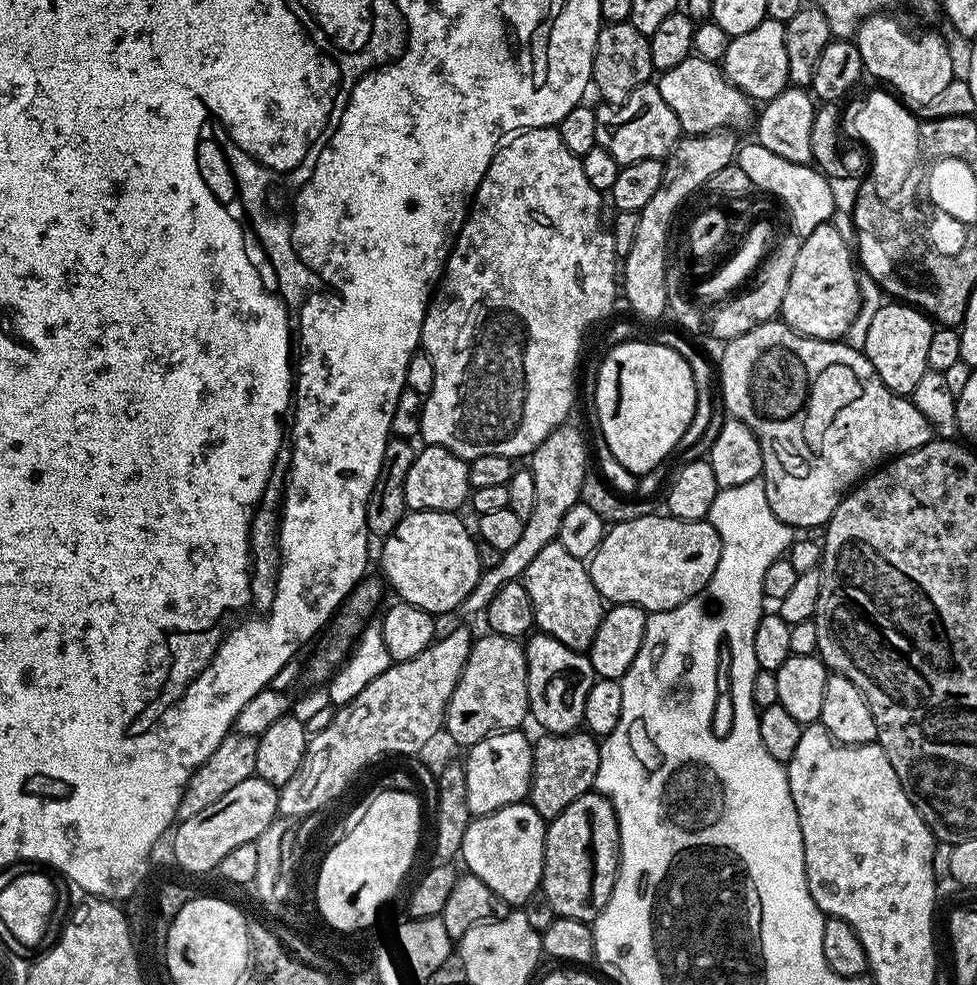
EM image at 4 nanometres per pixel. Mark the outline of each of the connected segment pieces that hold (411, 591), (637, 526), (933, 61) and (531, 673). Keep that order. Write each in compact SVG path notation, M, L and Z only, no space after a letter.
M409 511L394 526L389 536L383 537L380 548L380 568L384 571L383 579L397 592L399 599L406 604L413 604L433 614L440 612L456 612L461 602L474 590L474 582L478 582L481 568L478 560L477 541L473 533L459 520L456 512L413 512Z
M653 514L611 525L605 531L596 552L590 557L588 573L600 596L609 605L633 604L651 614L677 608L682 602L697 596L710 582L714 570L718 570L721 554L720 535L707 519L680 520L676 516Z
M892 14L868 17L860 23L854 42L858 46L858 54L862 54L865 73L881 80L884 83L881 85L887 86L913 105L942 94L943 88L954 79L952 52L947 42L936 32L920 32L917 36L907 32Z
M537 631L527 637L524 657L528 667L526 686L531 719L536 719L544 727L543 731L553 736L577 731L586 714L586 694L590 694L590 686L598 679L587 655L570 650L570 646L562 646L558 638Z

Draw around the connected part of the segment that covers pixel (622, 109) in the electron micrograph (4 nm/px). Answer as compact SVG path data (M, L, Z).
M649 82L638 86L638 90L634 90L634 94L630 94L630 98L626 98L626 102L621 104L597 103L595 110L596 146L610 150L610 154L614 154L614 158L621 166L643 160L664 160L671 154L672 147L682 139L678 118L674 118L674 110L666 106L659 83Z

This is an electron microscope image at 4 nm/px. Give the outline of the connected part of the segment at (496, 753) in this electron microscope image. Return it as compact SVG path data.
M520 730L493 732L467 749L468 761L463 761L462 767L466 774L466 802L473 817L497 812L502 806L519 804L527 797L532 785L533 741L527 740L522 733Z

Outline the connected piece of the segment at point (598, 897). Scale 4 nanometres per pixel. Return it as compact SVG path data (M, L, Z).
M603 791L582 794L562 814L547 821L544 830L544 869L540 887L557 916L595 922L610 902L620 872L620 823Z

